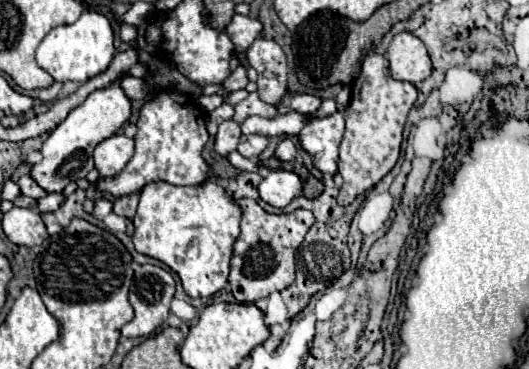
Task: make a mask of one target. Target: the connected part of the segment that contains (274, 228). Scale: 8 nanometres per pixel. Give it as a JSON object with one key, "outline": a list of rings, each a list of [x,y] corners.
{"outline":[[[238,198],[236,204],[242,210],[242,232],[234,244],[232,270],[228,278],[230,290],[238,302],[256,302],[294,282],[294,256],[298,246],[304,242],[306,232],[314,224],[314,214],[302,208],[290,214],[268,214],[252,198]]]}

